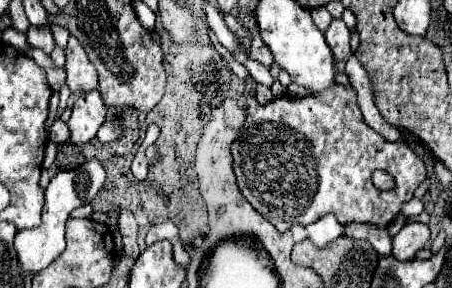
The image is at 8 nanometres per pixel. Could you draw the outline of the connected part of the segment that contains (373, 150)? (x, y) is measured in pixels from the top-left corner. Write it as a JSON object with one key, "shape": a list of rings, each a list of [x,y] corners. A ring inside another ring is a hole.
{"shape":[[[331,85],[315,97],[277,97],[269,105],[261,107],[253,95],[245,97],[247,117],[241,129],[241,137],[233,143],[233,169],[237,185],[243,197],[279,231],[289,229],[293,223],[309,225],[327,213],[335,213],[341,225],[353,221],[387,227],[399,213],[403,201],[413,197],[417,185],[427,177],[423,159],[409,147],[407,141],[385,141],[369,125],[357,107],[355,89],[343,85]],[[383,169],[395,179],[395,187],[381,191],[373,185],[371,173]]]}

